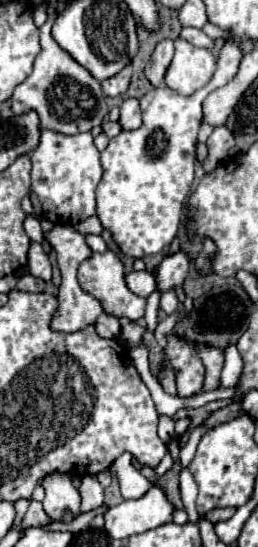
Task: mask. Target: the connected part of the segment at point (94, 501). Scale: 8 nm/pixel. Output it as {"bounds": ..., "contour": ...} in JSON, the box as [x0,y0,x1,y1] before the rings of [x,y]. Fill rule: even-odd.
{"bounds":[80,476,104,512],"contour":[[[82,476],[82,486],[80,486],[80,496],[82,496],[82,512],[90,512],[102,506],[104,502],[104,488],[100,486],[96,476]]]}

